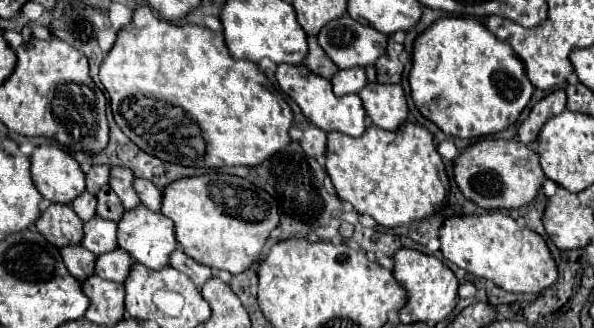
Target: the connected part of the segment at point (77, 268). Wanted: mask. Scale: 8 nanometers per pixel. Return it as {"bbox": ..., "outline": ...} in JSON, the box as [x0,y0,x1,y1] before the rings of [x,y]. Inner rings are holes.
{"bbox":[61,246,95,282],"outline":[[[83,246],[61,248],[61,258],[67,270],[71,272],[71,276],[75,276],[81,282],[83,278],[87,278],[87,274],[95,274],[95,254],[91,254]]]}

